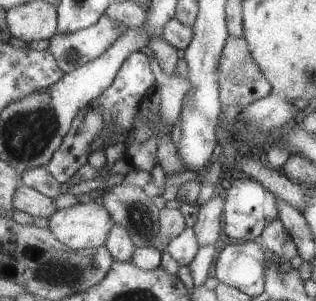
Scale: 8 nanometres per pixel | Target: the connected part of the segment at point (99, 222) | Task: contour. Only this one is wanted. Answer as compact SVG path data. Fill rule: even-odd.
M96 201L58 209L48 220L54 236L75 251L103 247L114 226L108 210Z

